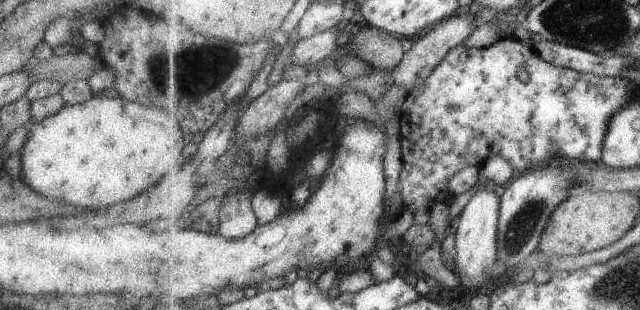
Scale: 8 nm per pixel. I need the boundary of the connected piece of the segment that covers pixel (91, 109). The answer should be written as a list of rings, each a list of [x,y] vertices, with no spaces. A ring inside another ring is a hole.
[[[96,95],[80,104],[65,105],[57,113],[48,115],[42,120],[34,122],[29,128],[28,138],[25,140],[24,146],[19,154],[21,158],[21,179],[38,194],[49,198],[51,201],[60,201],[68,203],[74,207],[82,207],[84,209],[98,209],[100,204],[118,204],[118,202],[126,202],[130,198],[134,198],[136,194],[144,192],[150,185],[155,185],[164,176],[170,173],[178,174],[180,169],[186,164],[191,153],[191,148],[187,142],[186,133],[184,132],[180,117],[176,113],[175,117],[171,117],[169,113],[165,113],[160,107],[147,107],[140,103],[133,103],[125,98],[108,98],[102,95]]]

